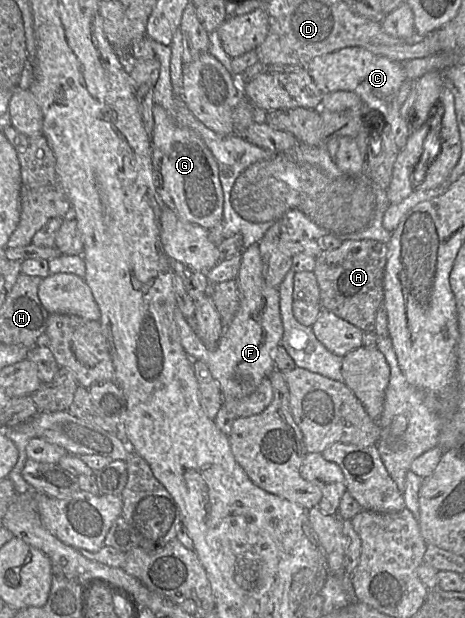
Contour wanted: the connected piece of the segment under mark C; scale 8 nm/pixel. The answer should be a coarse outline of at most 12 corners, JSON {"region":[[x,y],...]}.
{"region":[[346,47],[306,66],[323,93],[351,91],[390,125],[399,150],[409,127],[397,102],[400,62]]}

